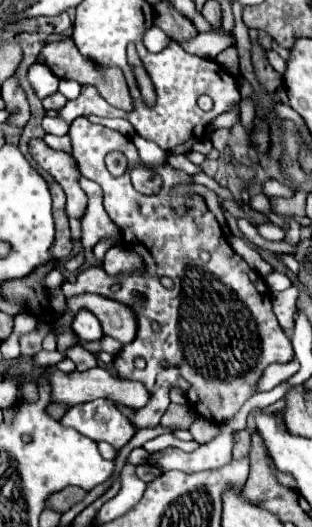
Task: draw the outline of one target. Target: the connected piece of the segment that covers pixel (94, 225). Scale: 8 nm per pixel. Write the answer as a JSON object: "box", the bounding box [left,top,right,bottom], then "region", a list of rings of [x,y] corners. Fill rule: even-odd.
{"box":[80,178,120,248],"region":[[[80,178],[80,184],[84,188],[84,192],[90,196],[90,204],[88,210],[82,218],[82,246],[84,248],[94,248],[96,242],[104,240],[104,238],[112,238],[112,240],[120,240],[120,232],[118,226],[108,218],[104,206],[102,206],[102,190],[96,182],[88,180],[88,178]]]}

